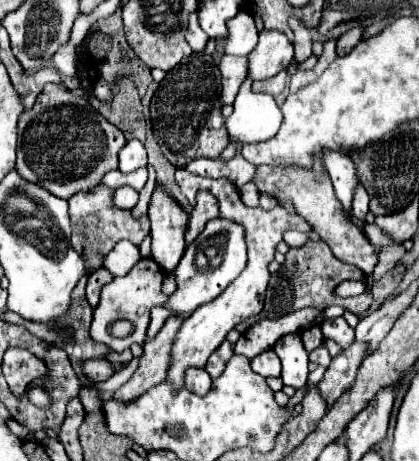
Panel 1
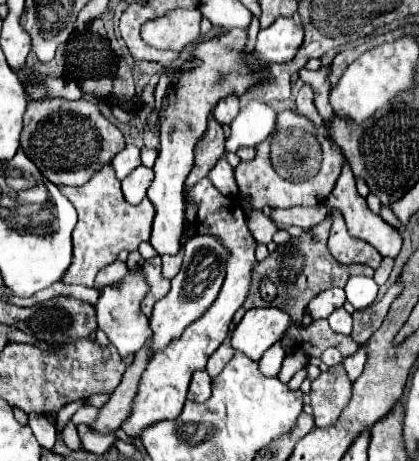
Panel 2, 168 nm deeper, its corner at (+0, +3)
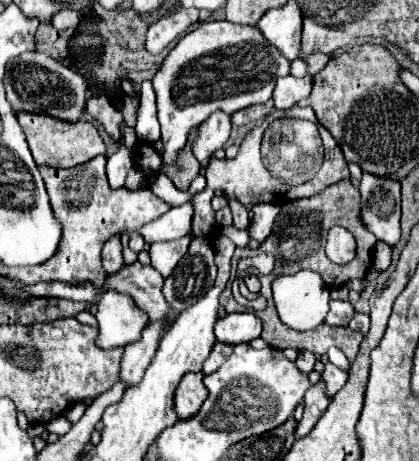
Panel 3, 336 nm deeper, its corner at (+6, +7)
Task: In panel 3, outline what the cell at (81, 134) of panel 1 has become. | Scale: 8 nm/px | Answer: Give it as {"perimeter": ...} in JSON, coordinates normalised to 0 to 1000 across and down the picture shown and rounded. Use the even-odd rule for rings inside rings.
{"perimeter":[[[43,245],[43,267],[62,293],[76,341],[91,362],[129,362],[129,367],[172,367],[196,358],[234,336],[253,336],[253,310],[234,289],[234,271],[215,258],[191,262],[134,262],[134,254],[115,254],[115,245]]]}

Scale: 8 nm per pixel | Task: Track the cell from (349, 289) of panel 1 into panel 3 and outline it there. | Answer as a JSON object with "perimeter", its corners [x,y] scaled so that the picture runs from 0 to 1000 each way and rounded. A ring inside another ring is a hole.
{"perimeter":[[[554,679],[520,692],[511,709],[516,735],[530,744],[597,744],[625,727],[625,696],[606,679]]]}

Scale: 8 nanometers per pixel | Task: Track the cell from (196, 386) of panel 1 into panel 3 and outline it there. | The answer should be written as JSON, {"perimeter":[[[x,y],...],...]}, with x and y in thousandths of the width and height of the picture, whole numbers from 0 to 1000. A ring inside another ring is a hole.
{"perimeter":[[[444,809],[415,852],[415,883],[425,909],[449,909],[482,883],[482,870],[496,861],[496,844],[482,831],[482,809]]]}

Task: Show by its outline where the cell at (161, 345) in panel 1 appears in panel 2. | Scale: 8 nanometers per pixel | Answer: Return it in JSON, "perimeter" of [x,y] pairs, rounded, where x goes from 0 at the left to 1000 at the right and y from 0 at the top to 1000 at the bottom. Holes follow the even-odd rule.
{"perimeter":[[[353,753],[320,766],[320,783],[301,800],[301,809],[291,818],[291,831],[277,839],[277,848],[263,857],[258,874],[234,892],[229,913],[215,922],[220,935],[267,939],[310,900],[315,866],[320,866],[320,857],[329,848],[329,826],[334,826],[334,813],[344,809],[344,800],[353,792],[353,779],[358,779],[358,757]]]}

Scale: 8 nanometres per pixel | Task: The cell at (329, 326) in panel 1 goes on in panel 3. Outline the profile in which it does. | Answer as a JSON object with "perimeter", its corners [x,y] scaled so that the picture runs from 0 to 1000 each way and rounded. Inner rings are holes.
{"perimeter":[[[792,649],[778,701],[797,705],[797,709],[816,709],[840,692],[840,683],[845,683],[845,666],[831,653],[797,653]]]}

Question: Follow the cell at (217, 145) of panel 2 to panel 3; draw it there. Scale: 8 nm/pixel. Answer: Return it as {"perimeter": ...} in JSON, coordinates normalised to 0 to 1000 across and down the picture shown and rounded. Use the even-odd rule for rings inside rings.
{"perimeter":[[[468,293],[449,302],[444,323],[430,328],[430,341],[425,341],[425,345],[430,345],[430,358],[401,375],[401,384],[415,393],[415,401],[420,401],[430,414],[444,414],[449,401],[453,401],[453,393],[458,393],[458,388],[473,380],[473,371],[477,371],[477,354],[468,349],[468,341],[463,341],[463,332],[458,332],[463,306],[468,306]]]}

